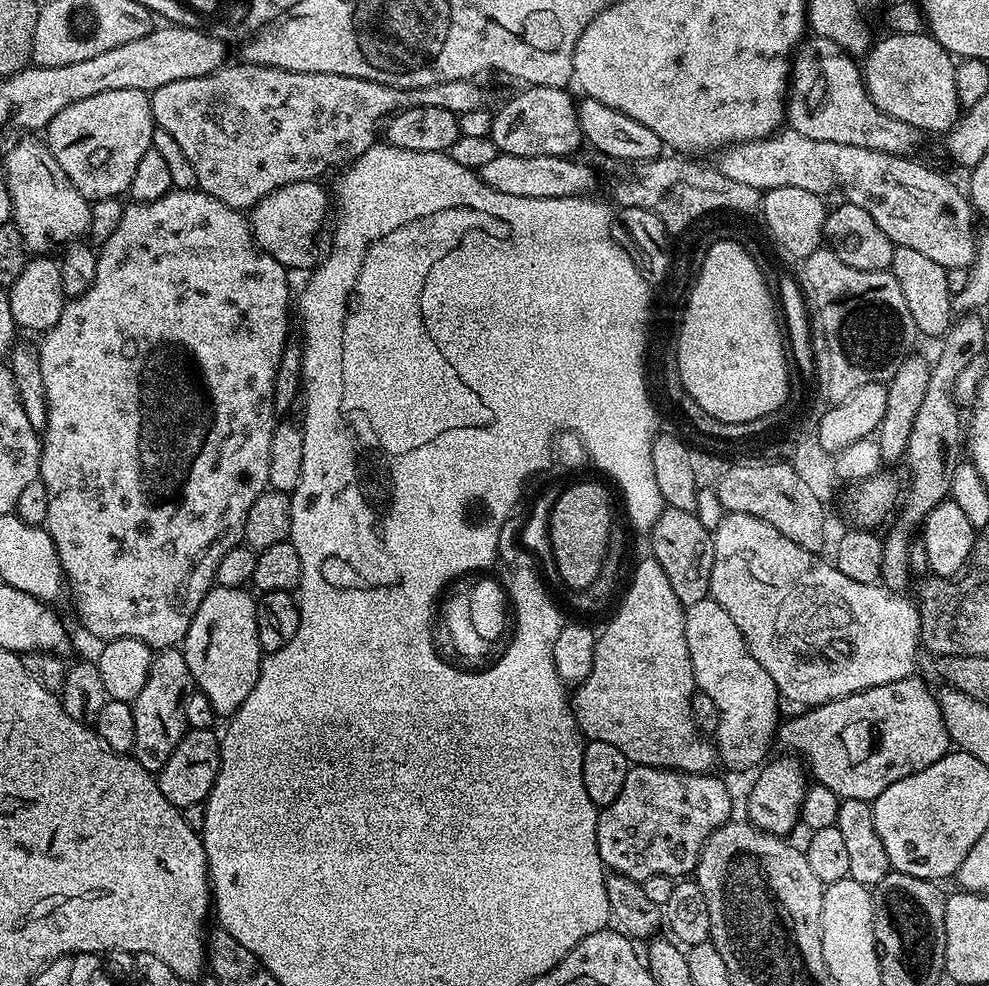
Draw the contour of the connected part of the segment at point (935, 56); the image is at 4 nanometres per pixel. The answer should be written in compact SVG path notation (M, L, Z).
M927 31L885 37L885 40L877 39L862 60L865 89L874 106L921 133L947 134L958 119L952 81L953 57Z

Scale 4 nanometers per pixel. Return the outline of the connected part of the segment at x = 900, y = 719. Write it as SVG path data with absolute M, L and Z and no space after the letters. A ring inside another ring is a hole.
M916 679L874 686L865 692L809 707L801 711L804 712L801 716L793 720L785 719L781 723L778 729L779 743L793 748L792 752L802 757L811 779L834 790L834 794L841 800L876 800L878 794L886 790L886 786L894 786L894 782L902 782L902 778L910 778L910 774L918 774L918 770L934 766L934 762L938 762L938 758L950 750L948 731L944 725L944 716L940 713L937 693L931 692L922 681Z

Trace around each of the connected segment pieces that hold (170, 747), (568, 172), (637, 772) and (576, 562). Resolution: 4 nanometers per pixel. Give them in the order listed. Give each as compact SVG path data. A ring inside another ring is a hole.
M179 647L161 648L153 655L146 686L142 686L142 694L138 694L138 698L131 701L134 714L132 752L134 759L147 772L159 774L162 766L170 762L170 754L174 754L178 742L182 742L189 729L184 713L184 697L193 691L193 688L190 666L186 666L186 658Z
M501 152L486 162L486 166L478 169L480 181L502 194L510 194L514 198L562 198L563 196L582 196L591 193L592 183L596 176L588 164L579 164L576 158L567 156L535 156L534 158L522 158L514 154Z
M638 764L629 767L622 794L618 794L614 802L603 805L597 815L598 854L605 869L639 882L654 878L654 874L684 878L695 873L696 863L709 834L718 830L718 826L728 823L733 816L732 796L716 774L676 772L672 768L651 768Z
M584 480L581 484L568 484L563 489L549 516L549 536L553 546L553 560L556 563L556 576L564 579L566 589L588 587L598 578L613 525L612 504L608 501L608 492L602 485L595 484L592 480Z

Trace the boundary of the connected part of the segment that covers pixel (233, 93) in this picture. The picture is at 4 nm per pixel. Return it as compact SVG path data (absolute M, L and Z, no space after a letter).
M243 62L229 63L220 68L217 72L206 74L202 78L182 78L182 82L166 82L166 86L158 86L151 92L152 118L155 127L166 130L166 134L171 134L182 146L186 158L190 161L190 166L194 166L194 178L196 187L200 191L218 198L218 202L226 202L226 206L250 210L266 194L286 186L290 182L306 182L307 180L319 181L320 176L327 174L331 168L335 170L343 169L345 166L357 160L366 150L370 150L372 145L377 143L378 136L376 131L381 131L382 122L387 121L388 117L400 112L404 108L414 106L438 106L442 110L455 112L457 116L466 114L470 110L478 110L485 107L486 101L482 93L476 89L477 81L459 80L458 82L442 82L438 86L422 86L421 88L395 88L382 82L374 82L366 78L350 78L346 74L318 74L317 72L295 72L294 70L282 70L281 68L271 68L270 66L258 66L257 64L245 64Z

